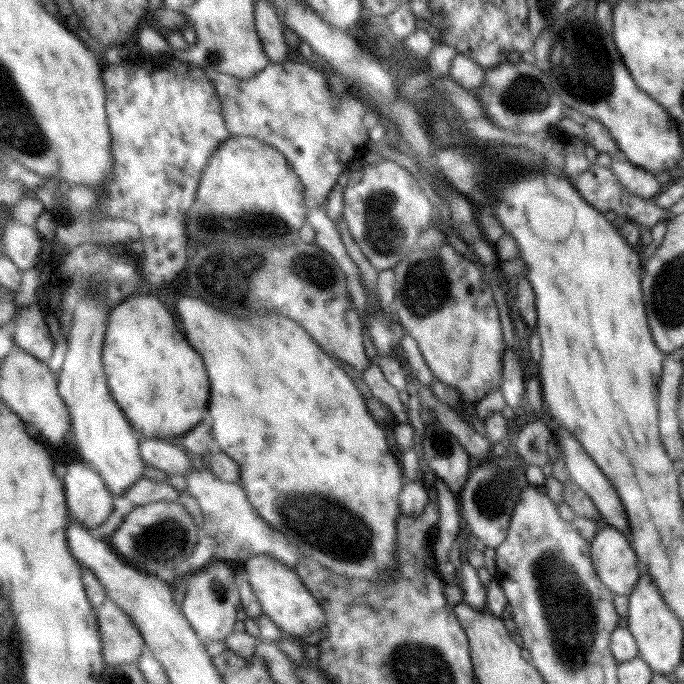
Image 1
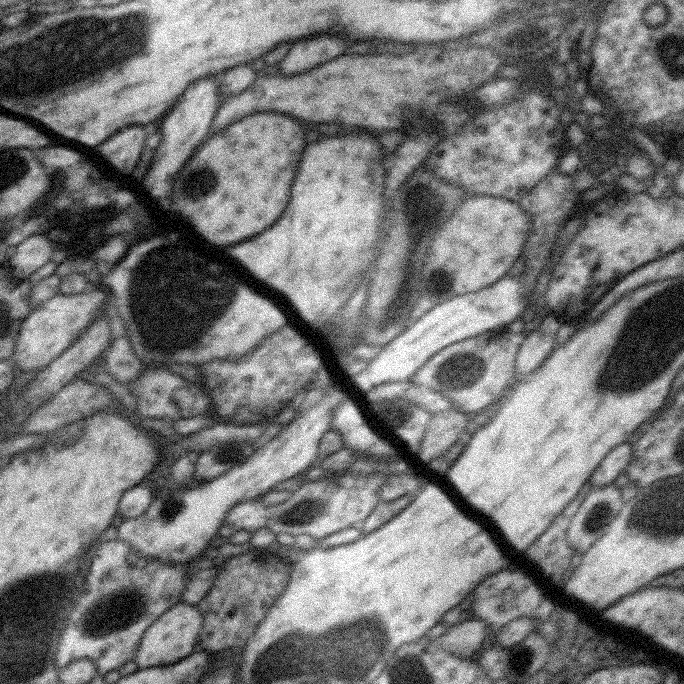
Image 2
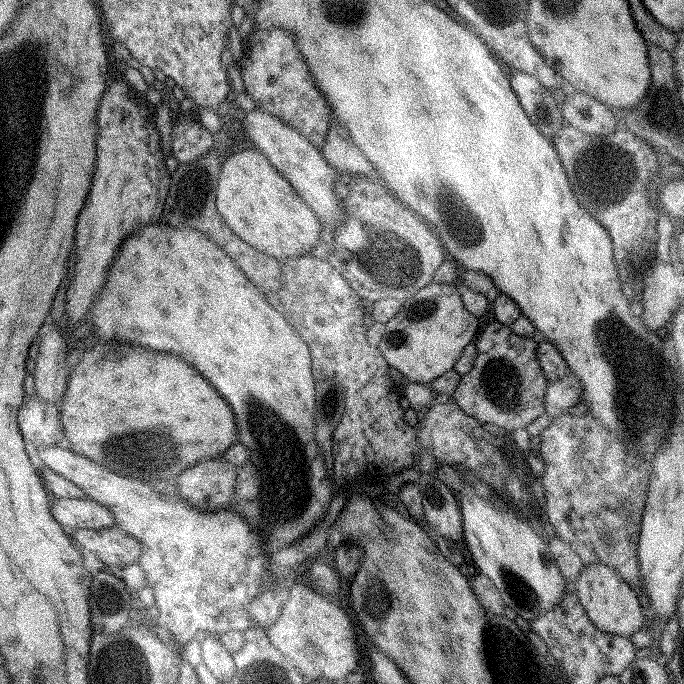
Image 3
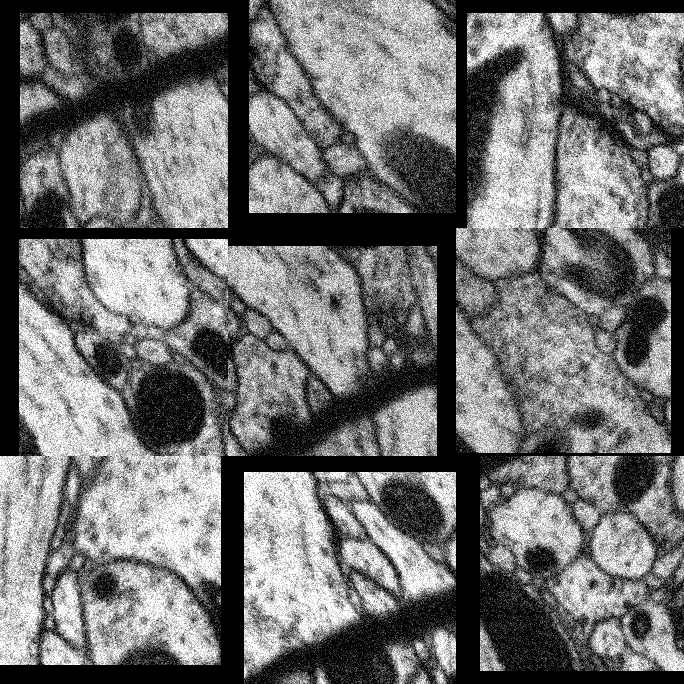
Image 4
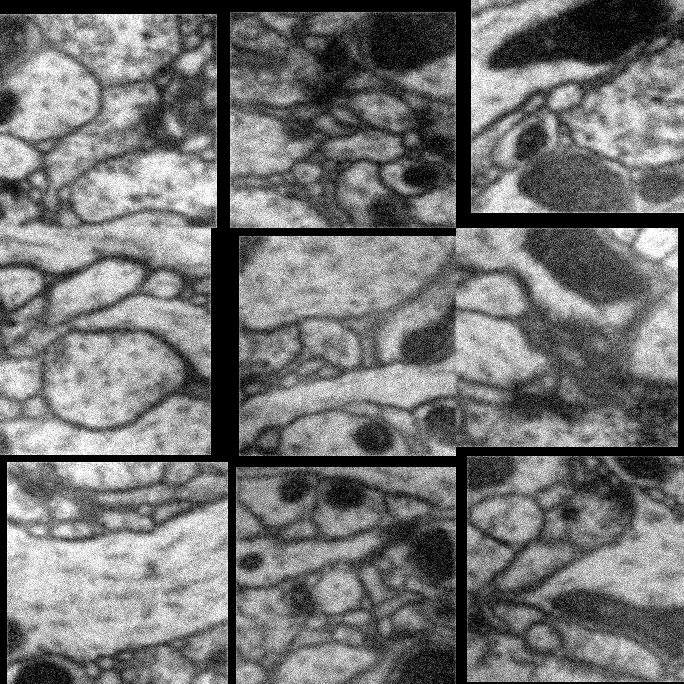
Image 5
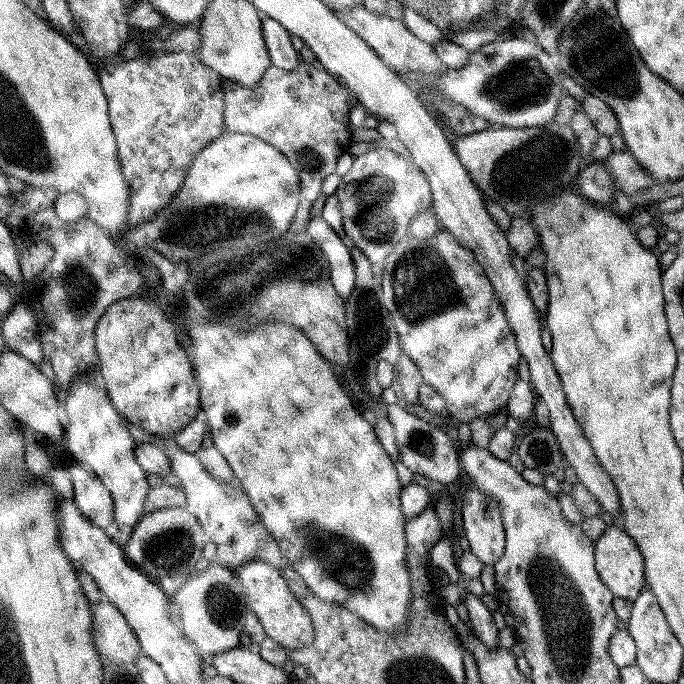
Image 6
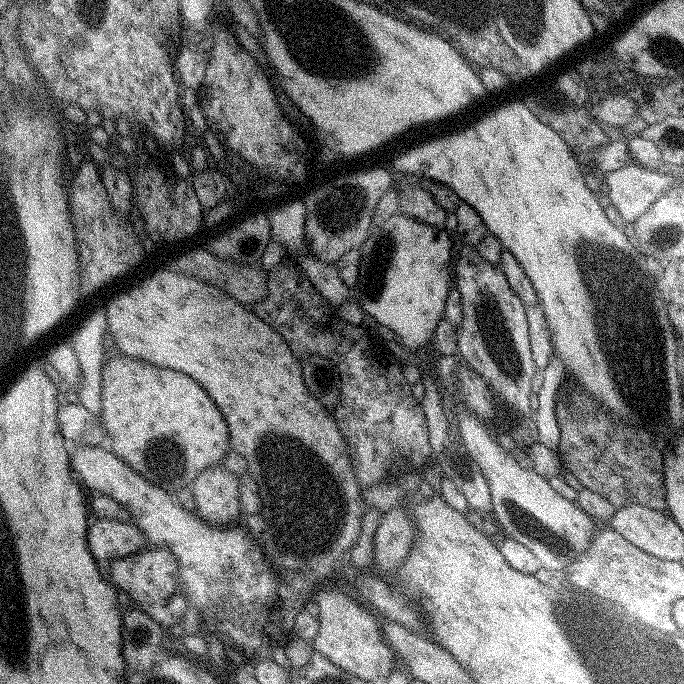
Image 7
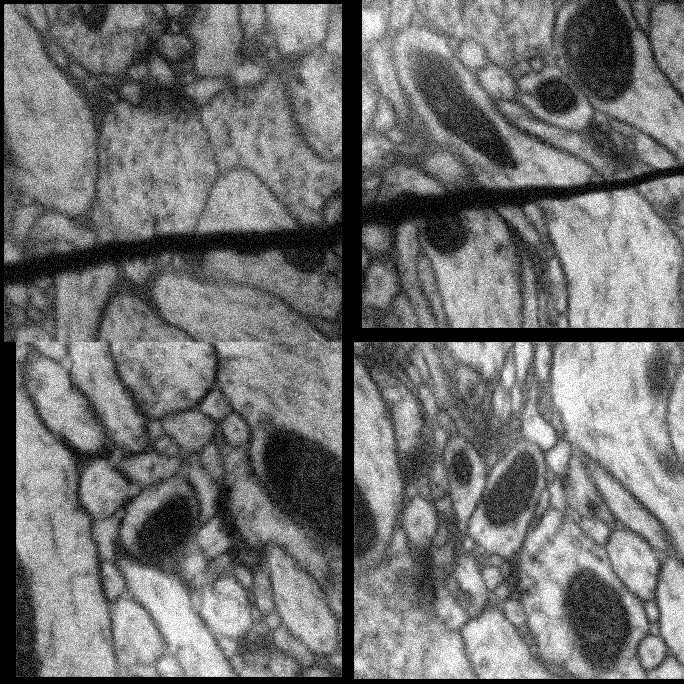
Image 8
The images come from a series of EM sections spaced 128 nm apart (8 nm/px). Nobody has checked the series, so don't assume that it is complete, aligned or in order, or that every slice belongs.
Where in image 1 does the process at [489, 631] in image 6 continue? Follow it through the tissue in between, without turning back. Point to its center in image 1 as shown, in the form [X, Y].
[474, 591]

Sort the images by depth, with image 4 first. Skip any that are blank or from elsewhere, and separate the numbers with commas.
4, 3, 7, 2, 5, 8, 1, 6

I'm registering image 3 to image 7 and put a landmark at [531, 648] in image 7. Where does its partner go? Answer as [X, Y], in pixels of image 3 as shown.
[473, 679]

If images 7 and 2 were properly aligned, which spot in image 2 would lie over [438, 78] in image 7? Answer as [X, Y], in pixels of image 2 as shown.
[621, 408]

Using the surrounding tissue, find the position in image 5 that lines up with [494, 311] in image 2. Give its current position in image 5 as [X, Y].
[26, 165]

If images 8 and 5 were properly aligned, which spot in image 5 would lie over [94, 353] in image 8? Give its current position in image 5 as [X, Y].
[148, 315]

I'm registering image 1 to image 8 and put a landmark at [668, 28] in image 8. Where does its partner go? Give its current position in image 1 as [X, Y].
[637, 36]

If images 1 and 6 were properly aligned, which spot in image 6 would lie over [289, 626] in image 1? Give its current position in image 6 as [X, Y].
[291, 650]

